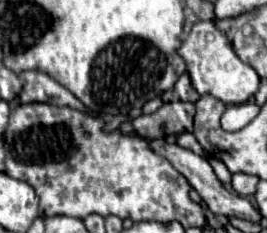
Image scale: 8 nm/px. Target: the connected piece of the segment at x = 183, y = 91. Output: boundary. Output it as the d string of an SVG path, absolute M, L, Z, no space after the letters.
M182 74L182 76L178 78L178 82L176 82L174 86L174 91L178 94L180 100L184 100L184 102L196 102L196 100L200 98L200 94L192 88L190 78L188 78L186 74Z

